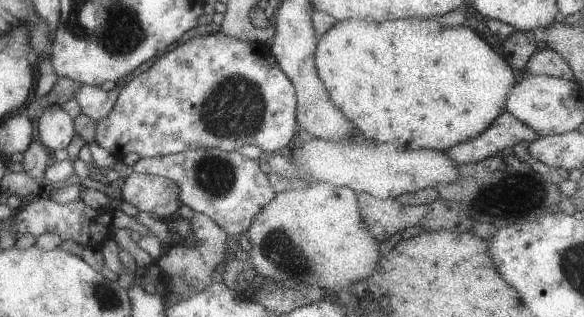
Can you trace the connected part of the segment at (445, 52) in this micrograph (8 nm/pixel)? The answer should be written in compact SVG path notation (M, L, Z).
M433 17L419 20L416 18L411 18L411 20L391 20L391 22L388 20L377 22L363 19L347 19L336 22L317 40L314 50L314 65L316 66L318 77L325 85L330 99L339 107L345 118L354 124L355 138L360 137L361 141L366 140L377 143L393 142L399 152L409 149L445 150L457 143L474 139L499 116L499 113L505 111L506 97L517 81L515 72L506 63L506 60L501 55L497 55L471 28L463 25L453 26L453 28L447 26L445 28L445 26L439 26L437 20L434 20Z

